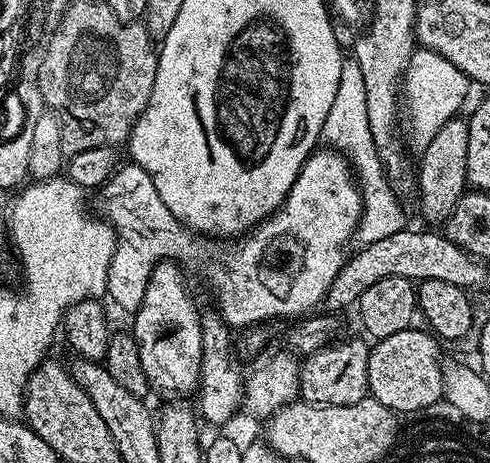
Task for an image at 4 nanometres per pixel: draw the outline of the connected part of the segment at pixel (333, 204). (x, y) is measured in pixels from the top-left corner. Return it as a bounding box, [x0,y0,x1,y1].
[99,148,361,328]

